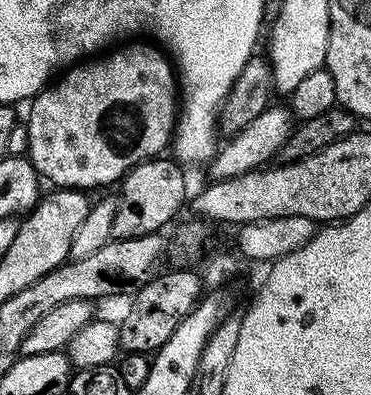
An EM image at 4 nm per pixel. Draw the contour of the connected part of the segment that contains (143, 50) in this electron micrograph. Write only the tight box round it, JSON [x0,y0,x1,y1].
[25,44,177,191]

